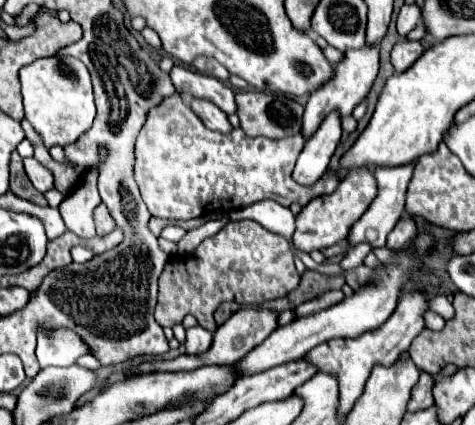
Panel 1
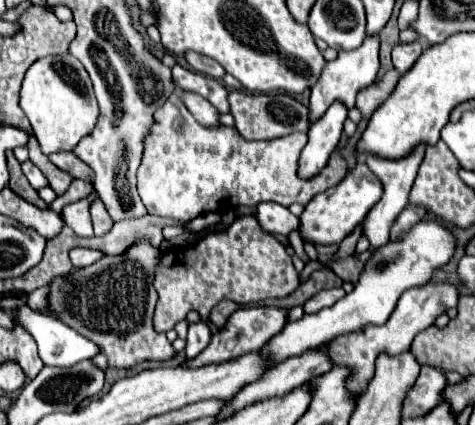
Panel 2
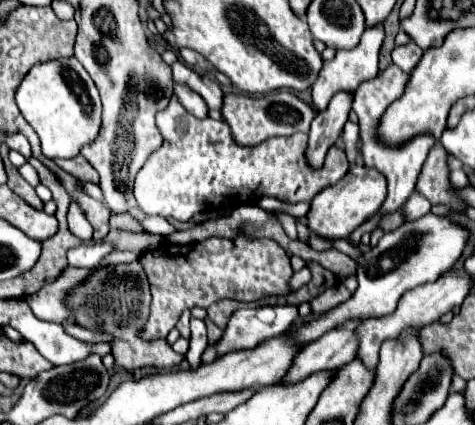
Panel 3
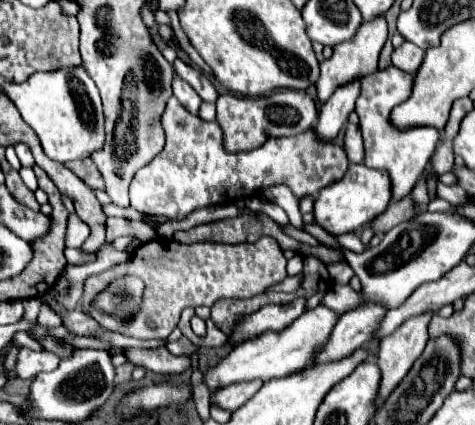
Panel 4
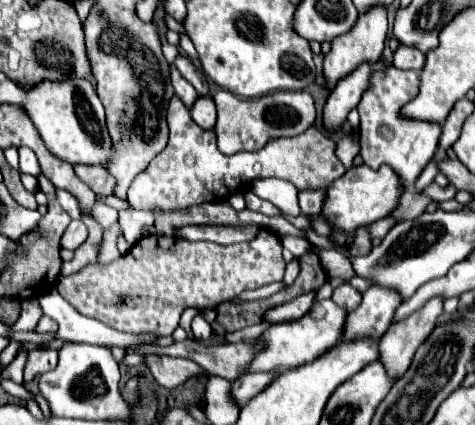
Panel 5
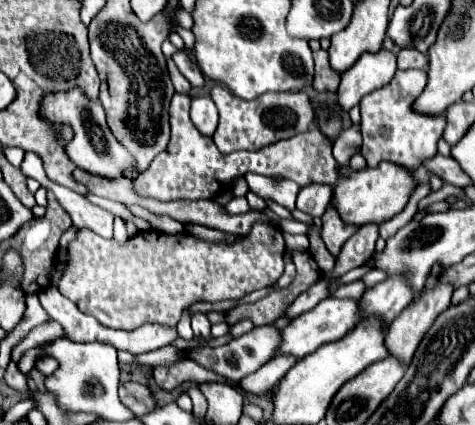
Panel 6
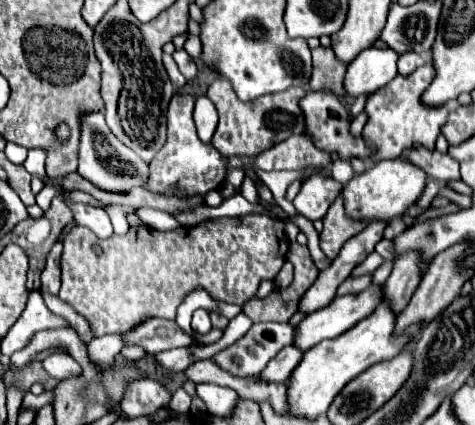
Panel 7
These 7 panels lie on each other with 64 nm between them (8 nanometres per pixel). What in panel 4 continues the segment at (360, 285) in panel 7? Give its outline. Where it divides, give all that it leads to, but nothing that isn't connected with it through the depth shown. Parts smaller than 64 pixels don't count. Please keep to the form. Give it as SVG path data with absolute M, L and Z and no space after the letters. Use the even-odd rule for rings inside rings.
M334 284L328 290L328 294L324 296L322 304L328 306L328 308L332 308L338 314L344 314L344 312L350 312L356 306L360 306L362 300L360 300L360 294L354 292L350 286L338 286L338 284Z

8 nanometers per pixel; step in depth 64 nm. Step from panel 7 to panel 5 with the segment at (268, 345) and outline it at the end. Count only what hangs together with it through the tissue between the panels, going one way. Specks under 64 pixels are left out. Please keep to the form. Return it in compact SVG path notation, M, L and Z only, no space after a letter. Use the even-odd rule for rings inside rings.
M256 338L250 342L214 346L204 346L198 340L184 340L166 348L156 348L156 352L194 360L206 372L232 382L242 374L240 368L248 368L248 360L252 360L252 348L256 348Z

